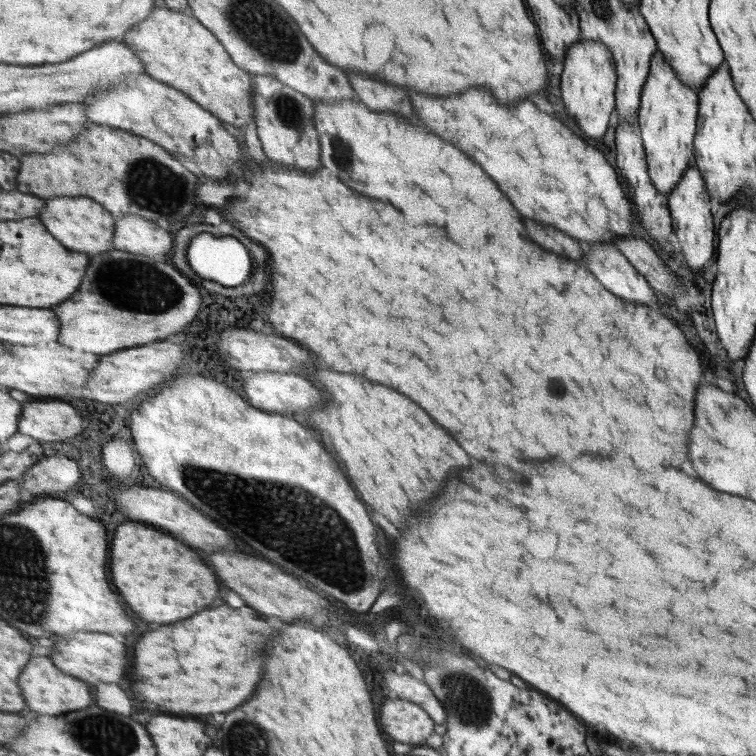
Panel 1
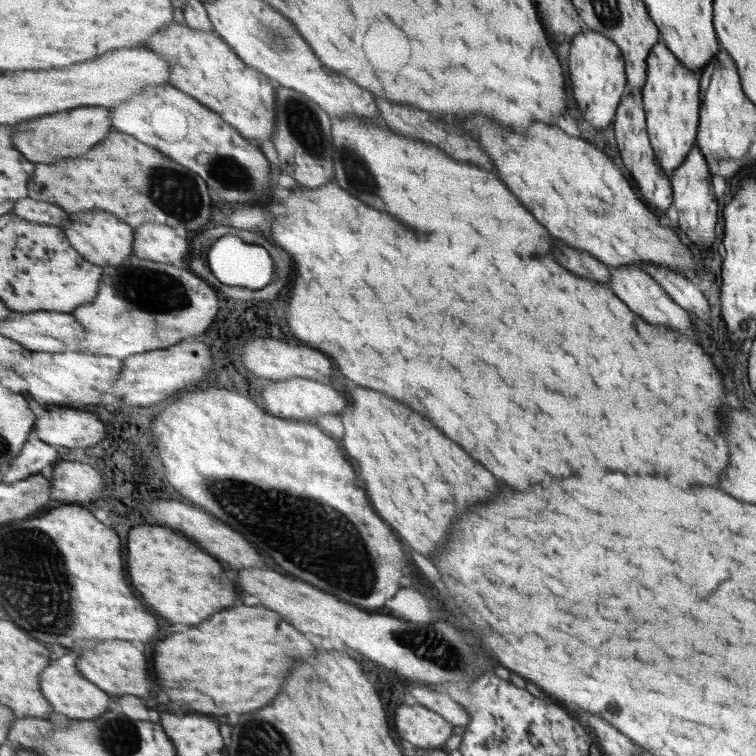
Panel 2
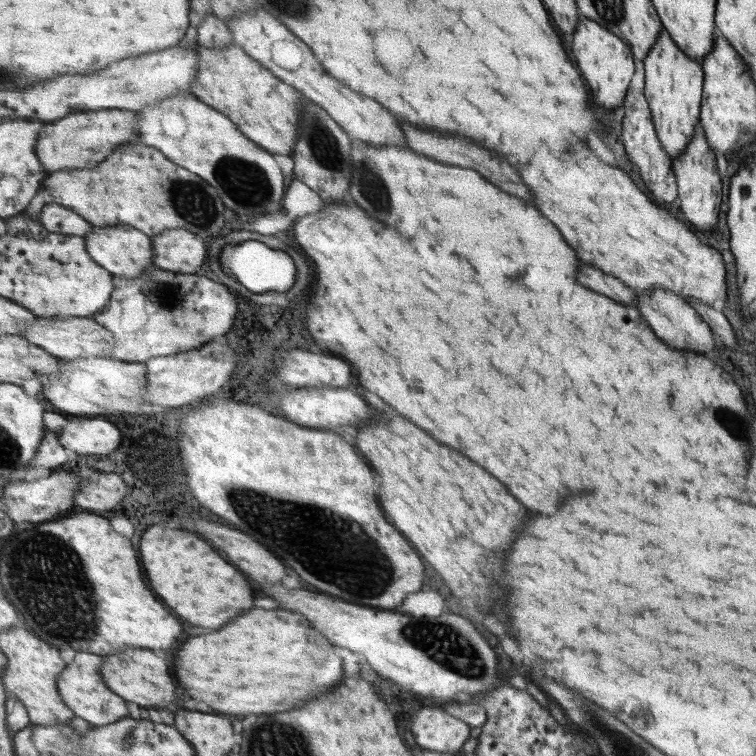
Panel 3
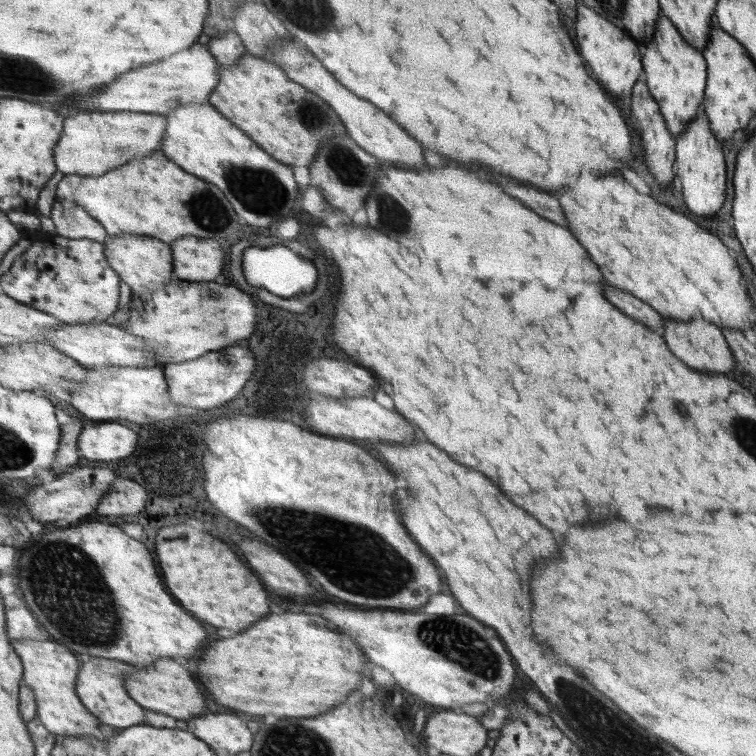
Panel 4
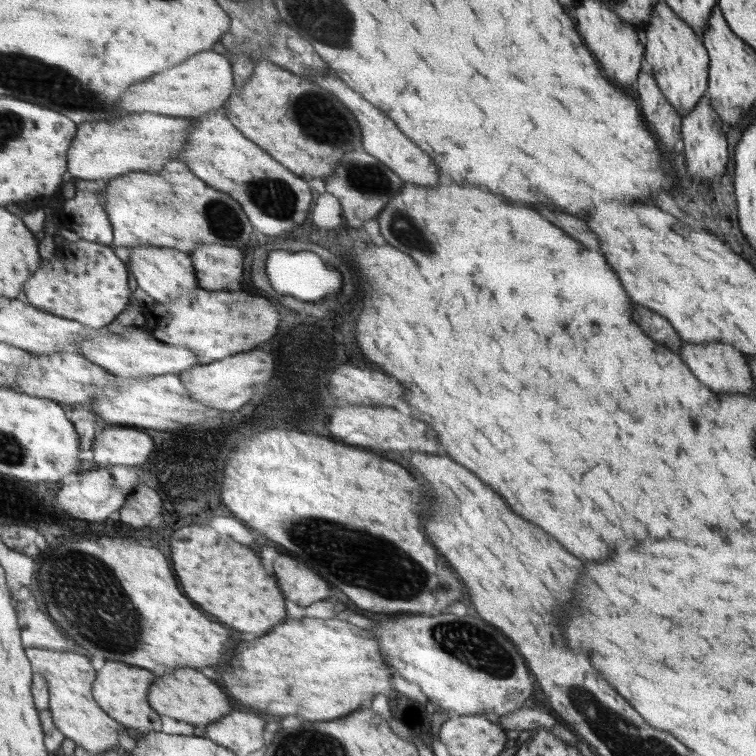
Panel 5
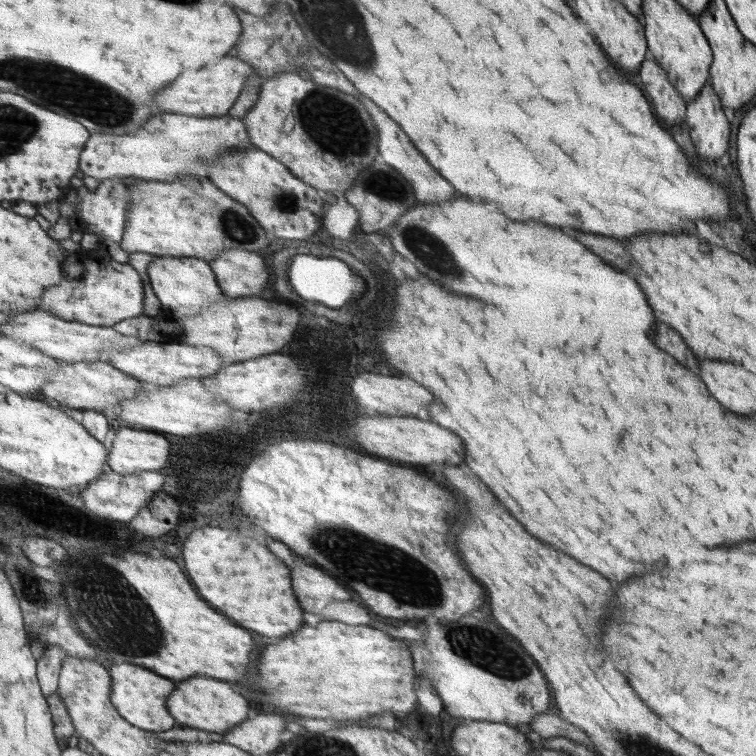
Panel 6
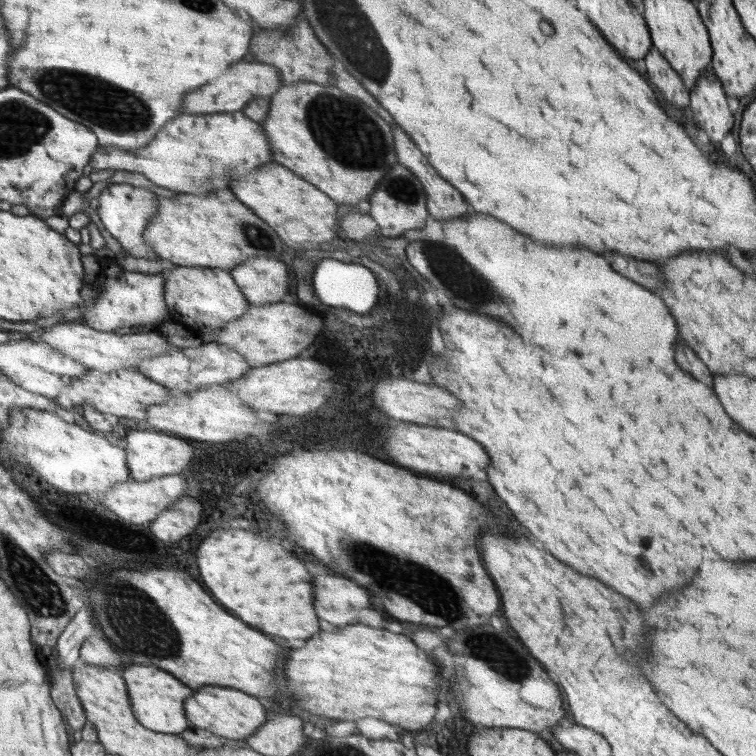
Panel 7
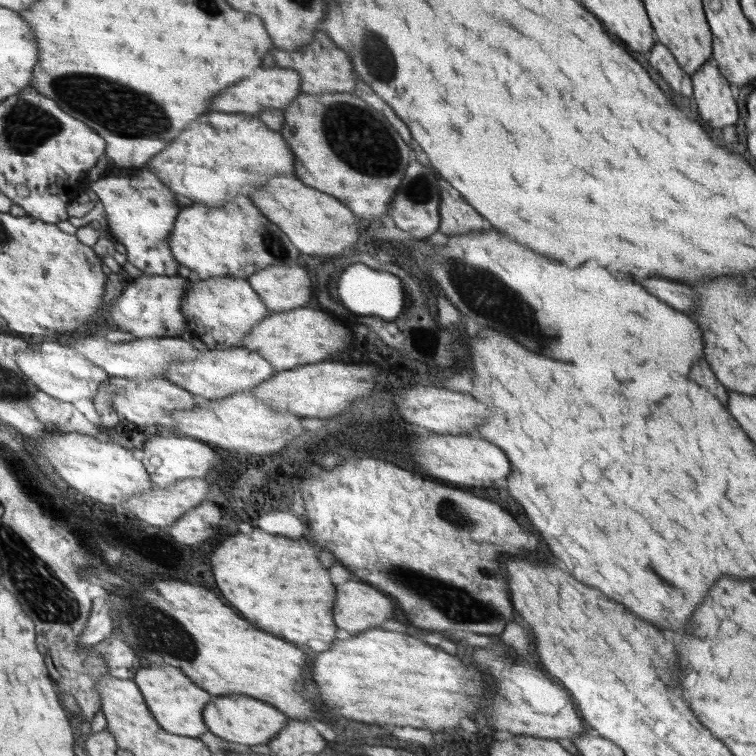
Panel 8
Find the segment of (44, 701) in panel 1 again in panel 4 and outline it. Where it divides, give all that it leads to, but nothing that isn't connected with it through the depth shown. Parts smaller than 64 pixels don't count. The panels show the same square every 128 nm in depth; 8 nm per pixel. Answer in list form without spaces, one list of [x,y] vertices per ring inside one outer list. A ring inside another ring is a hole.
[[[91,656],[88,662],[82,661],[81,674],[76,682],[78,696],[86,706],[101,721],[118,729],[134,727],[134,725],[147,724],[144,708],[129,694],[127,676],[136,671],[134,665],[119,660],[110,660]]]

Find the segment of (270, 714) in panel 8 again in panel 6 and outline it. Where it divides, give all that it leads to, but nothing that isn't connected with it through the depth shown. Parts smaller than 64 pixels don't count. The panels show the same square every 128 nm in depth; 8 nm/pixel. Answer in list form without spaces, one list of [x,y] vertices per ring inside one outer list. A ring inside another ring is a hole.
[[[192,676],[175,683],[177,690],[169,695],[169,712],[182,726],[224,734],[240,727],[242,722],[246,722],[246,719],[256,711],[256,708],[252,708],[252,704],[246,702],[246,698],[242,698],[238,692],[234,694],[232,686],[226,682],[206,676],[196,678]]]

